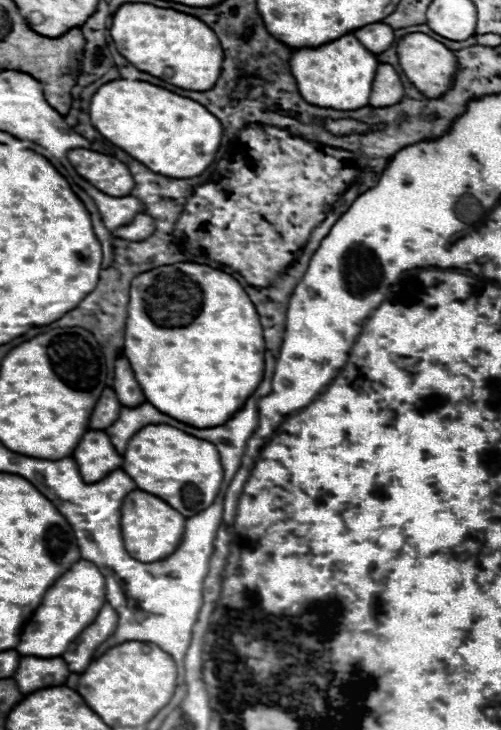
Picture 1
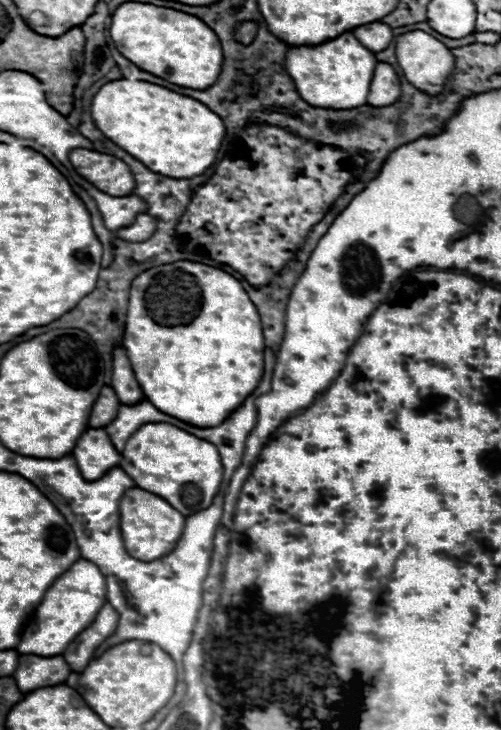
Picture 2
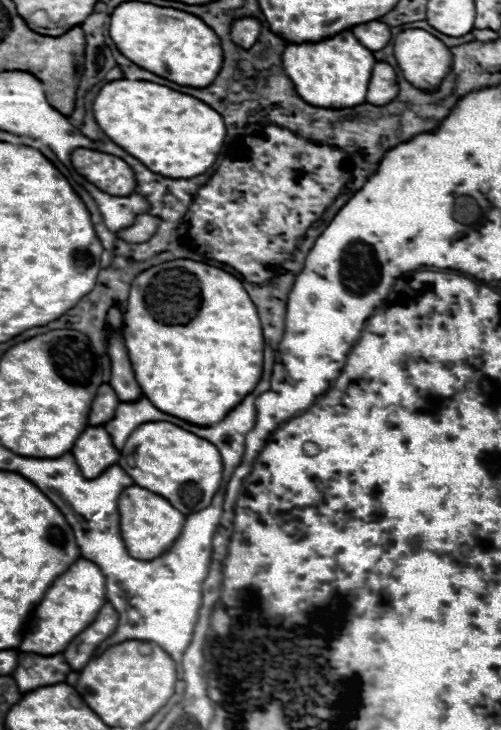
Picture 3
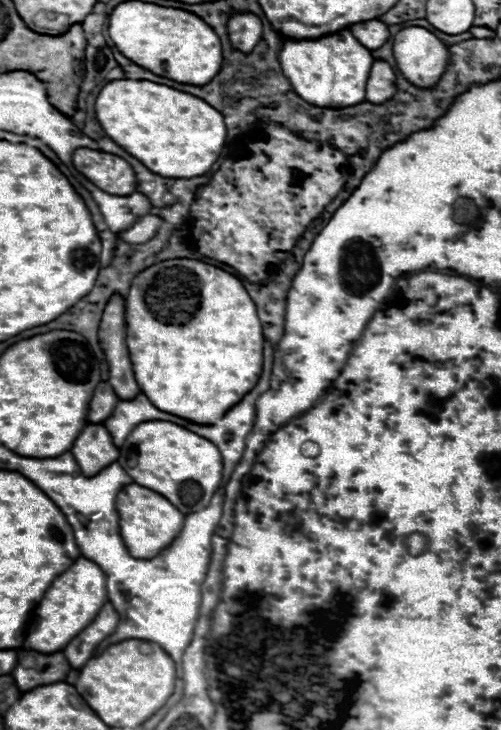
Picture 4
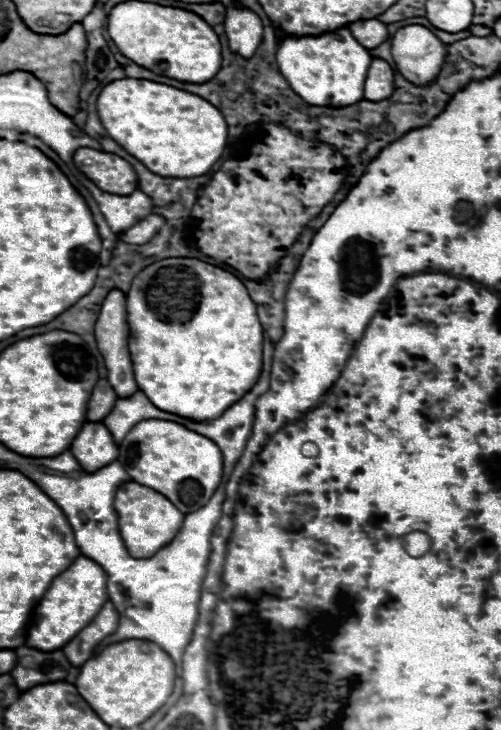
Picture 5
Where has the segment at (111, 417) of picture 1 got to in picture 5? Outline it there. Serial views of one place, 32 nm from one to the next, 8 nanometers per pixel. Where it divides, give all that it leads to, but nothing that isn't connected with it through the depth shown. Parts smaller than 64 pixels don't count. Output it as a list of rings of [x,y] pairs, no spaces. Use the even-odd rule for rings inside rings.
[[[98,380],[96,386],[94,386],[94,390],[92,390],[92,396],[90,396],[90,400],[88,400],[86,418],[88,418],[90,422],[100,422],[100,420],[104,420],[104,418],[110,414],[110,410],[112,410],[112,406],[114,406],[116,398],[118,398],[118,396],[116,396],[116,392],[112,390],[112,386],[110,386],[106,380]]]

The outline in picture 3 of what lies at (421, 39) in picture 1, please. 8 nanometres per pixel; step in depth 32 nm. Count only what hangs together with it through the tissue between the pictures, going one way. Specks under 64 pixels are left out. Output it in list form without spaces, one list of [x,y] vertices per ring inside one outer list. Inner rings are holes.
[[[408,28],[394,36],[394,58],[404,78],[422,90],[436,90],[452,64],[448,46],[422,28]]]

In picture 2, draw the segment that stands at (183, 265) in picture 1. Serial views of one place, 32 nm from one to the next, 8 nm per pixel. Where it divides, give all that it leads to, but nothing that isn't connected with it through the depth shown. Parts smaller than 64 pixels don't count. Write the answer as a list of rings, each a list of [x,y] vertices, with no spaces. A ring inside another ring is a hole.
[[[190,260],[150,268],[132,280],[124,348],[146,400],[194,426],[224,422],[258,386],[264,368],[260,316],[240,280]]]

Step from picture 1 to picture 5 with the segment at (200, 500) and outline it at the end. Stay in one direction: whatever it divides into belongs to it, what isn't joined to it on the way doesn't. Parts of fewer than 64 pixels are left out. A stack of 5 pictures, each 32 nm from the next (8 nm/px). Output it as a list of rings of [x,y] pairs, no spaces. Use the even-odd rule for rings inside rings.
[[[144,420],[138,422],[118,446],[120,464],[142,486],[164,494],[182,514],[196,512],[216,492],[222,482],[222,454],[220,448],[206,436],[188,430],[170,420]]]

